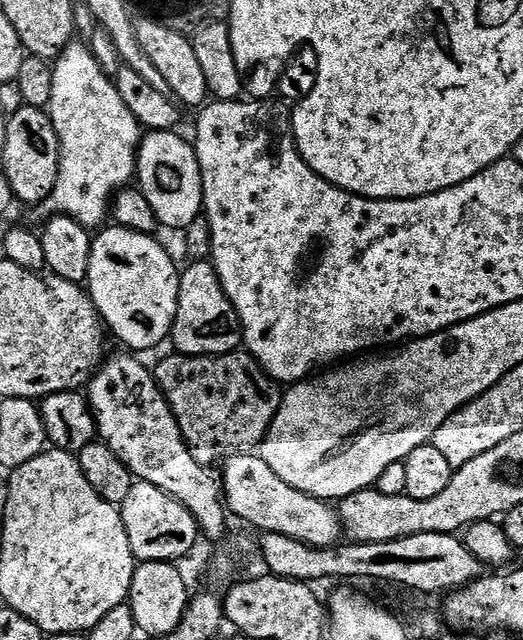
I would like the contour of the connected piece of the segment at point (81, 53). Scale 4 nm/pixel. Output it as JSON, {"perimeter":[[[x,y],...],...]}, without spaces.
{"perimeter":[[[84,41],[76,42],[69,42],[65,46],[56,56],[52,67],[53,92],[50,93],[46,110],[48,116],[52,118],[60,142],[60,168],[54,189],[44,200],[42,210],[45,211],[45,216],[69,215],[83,227],[96,229],[109,218],[110,204],[116,192],[123,191],[133,182],[136,174],[136,152],[140,147],[142,128],[134,113],[130,113],[126,101],[122,101],[115,82],[99,65],[89,44]]]}

